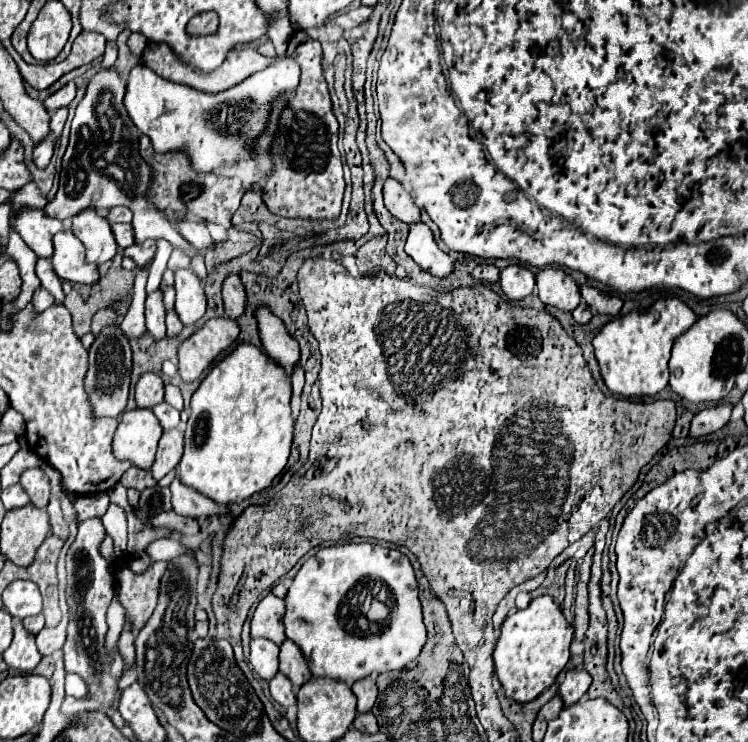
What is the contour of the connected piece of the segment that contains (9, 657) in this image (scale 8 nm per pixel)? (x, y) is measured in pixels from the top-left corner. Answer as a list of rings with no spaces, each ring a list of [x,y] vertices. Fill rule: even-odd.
[[[13,618],[13,642],[11,646],[3,652],[3,660],[7,662],[9,670],[15,672],[33,672],[33,668],[39,664],[41,654],[35,646],[35,636],[29,634],[23,626],[19,618]]]

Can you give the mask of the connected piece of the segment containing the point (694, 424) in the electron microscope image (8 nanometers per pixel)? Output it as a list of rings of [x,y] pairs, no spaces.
[[[721,404],[715,408],[705,408],[701,410],[693,420],[691,420],[691,428],[689,428],[689,436],[691,438],[701,438],[707,436],[711,432],[717,432],[719,428],[723,428],[729,422],[731,416],[731,404]]]

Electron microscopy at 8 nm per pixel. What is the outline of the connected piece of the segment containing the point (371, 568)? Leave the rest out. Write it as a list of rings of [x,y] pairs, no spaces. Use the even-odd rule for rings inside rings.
[[[343,542],[321,548],[295,574],[293,584],[285,596],[285,636],[293,640],[307,658],[309,670],[315,678],[331,678],[353,686],[357,680],[401,670],[411,664],[427,642],[427,628],[423,622],[419,584],[413,566],[405,554],[371,542]],[[371,600],[383,602],[379,612],[371,610]],[[357,612],[365,620],[357,620]]]

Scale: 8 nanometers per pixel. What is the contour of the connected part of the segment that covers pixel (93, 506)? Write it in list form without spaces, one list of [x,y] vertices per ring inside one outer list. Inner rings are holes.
[[[97,492],[97,494],[87,494],[87,496],[79,496],[79,500],[75,502],[77,514],[81,520],[87,520],[91,516],[103,516],[109,504],[109,496],[107,492]]]

